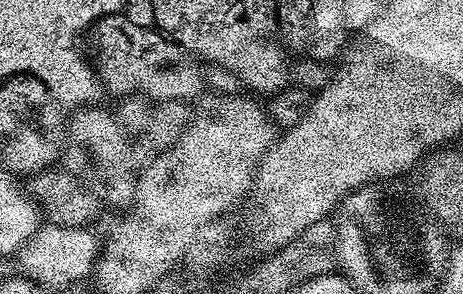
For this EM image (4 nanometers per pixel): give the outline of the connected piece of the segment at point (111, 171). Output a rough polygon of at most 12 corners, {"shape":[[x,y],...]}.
{"shape":[[98,104],[75,109],[64,166],[99,203],[138,187],[131,139]]}

